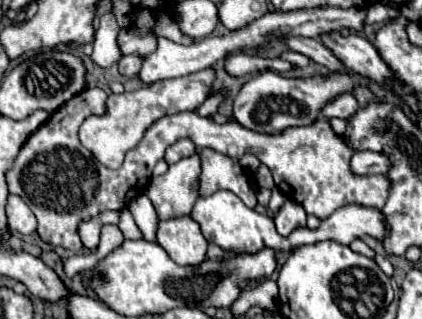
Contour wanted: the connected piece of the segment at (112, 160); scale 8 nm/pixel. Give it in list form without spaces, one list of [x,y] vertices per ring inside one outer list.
[[[201,70],[189,76],[163,80],[151,86],[145,86],[135,92],[123,92],[123,94],[109,94],[107,100],[107,114],[105,116],[89,116],[79,130],[81,144],[91,150],[91,154],[107,168],[119,168],[123,164],[123,156],[127,150],[135,148],[139,140],[143,138],[145,130],[159,120],[165,114],[177,114],[185,110],[197,110],[205,98],[209,96],[209,88],[213,84],[213,70]]]

